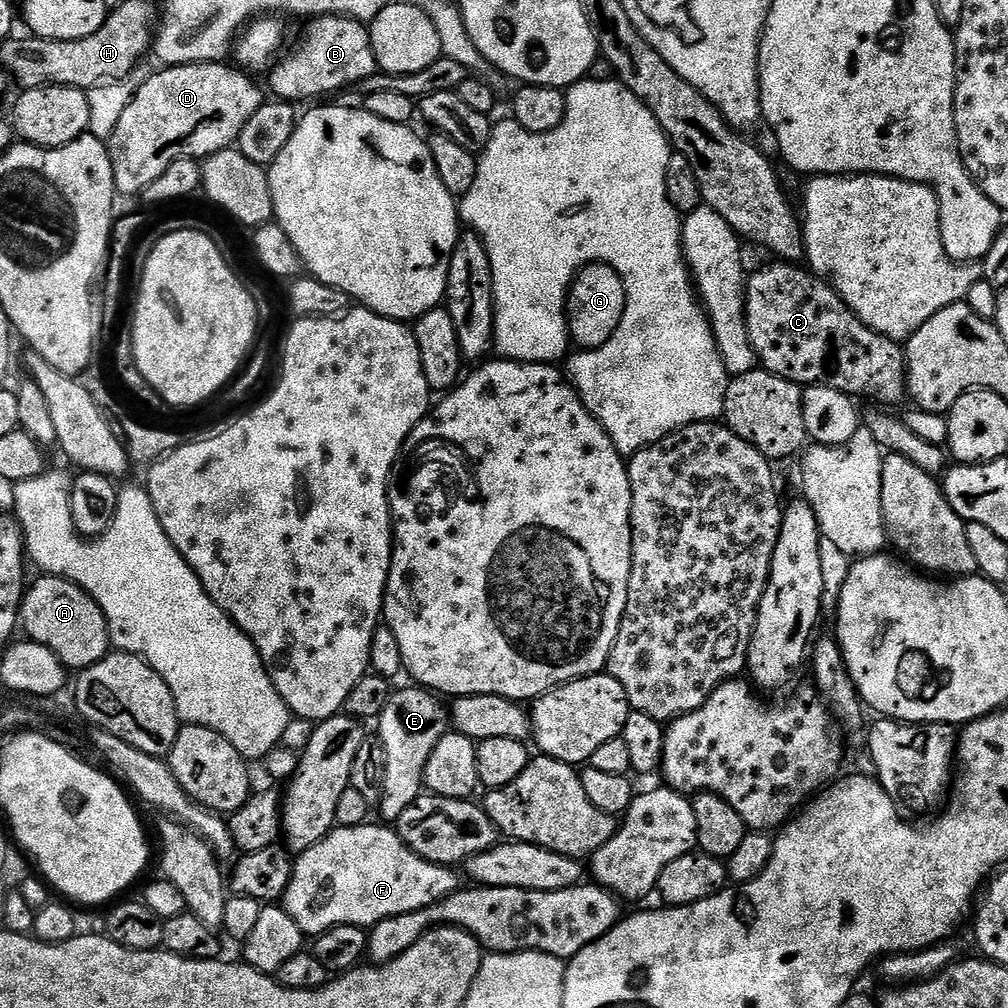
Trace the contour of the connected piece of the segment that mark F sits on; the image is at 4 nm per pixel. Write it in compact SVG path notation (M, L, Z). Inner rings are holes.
M365 822L353 828L333 827L324 839L295 857L290 886L284 895L282 907L290 914L290 918L294 918L294 922L298 922L305 937L321 936L326 930L339 924L353 924L368 930L386 918L422 910L460 891L461 873L455 867L441 866L414 854L414 850L410 850L410 846L402 842L395 827L385 826L380 822L372 823Z

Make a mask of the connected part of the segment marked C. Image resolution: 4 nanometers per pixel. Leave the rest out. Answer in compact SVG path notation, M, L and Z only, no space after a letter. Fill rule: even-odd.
M772 262L747 277L744 286L746 334L754 346L759 367L778 378L786 378L801 386L825 384L847 396L869 396L880 406L900 404L908 396L908 364L904 360L901 341L891 340L866 326L846 306L831 284L815 272L792 262Z

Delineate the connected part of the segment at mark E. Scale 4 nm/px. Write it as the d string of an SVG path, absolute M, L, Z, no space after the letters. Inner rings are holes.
M397 687L378 718L378 739L384 745L384 781L380 784L378 807L379 819L384 822L402 818L406 806L420 797L424 788L426 762L430 760L434 746L438 746L440 739L450 730L450 712L443 704L445 701L429 689L411 687Z

